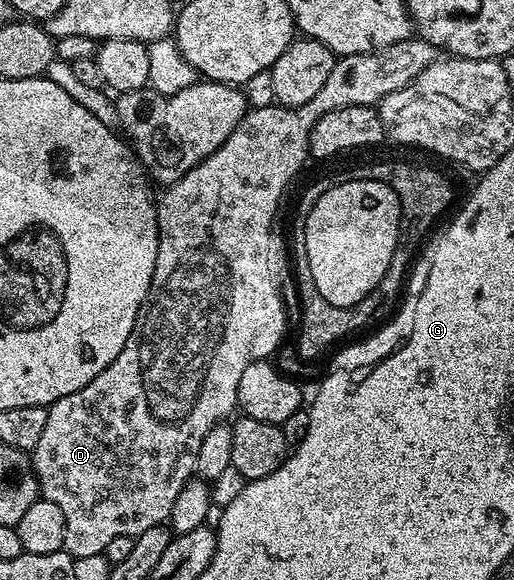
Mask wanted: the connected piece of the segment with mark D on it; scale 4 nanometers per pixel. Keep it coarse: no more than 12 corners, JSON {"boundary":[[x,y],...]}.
{"boundary":[[343,55],[160,192],[127,345],[31,453],[93,559],[160,527],[285,335],[277,206],[321,117],[439,58]]}

